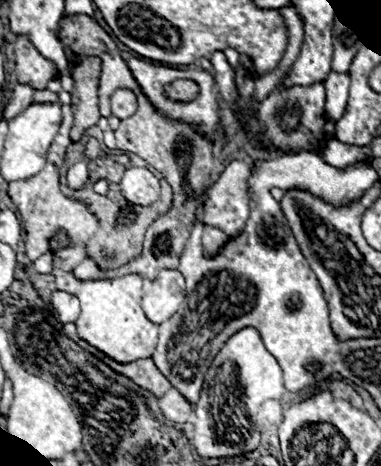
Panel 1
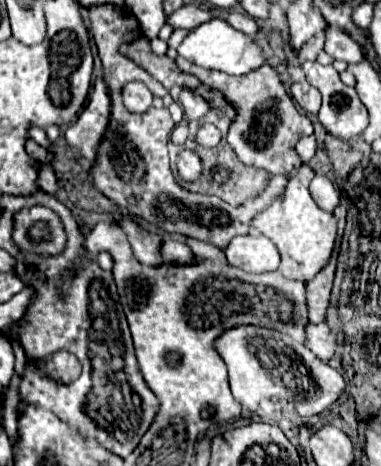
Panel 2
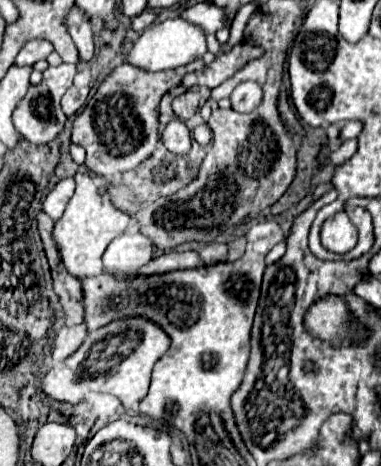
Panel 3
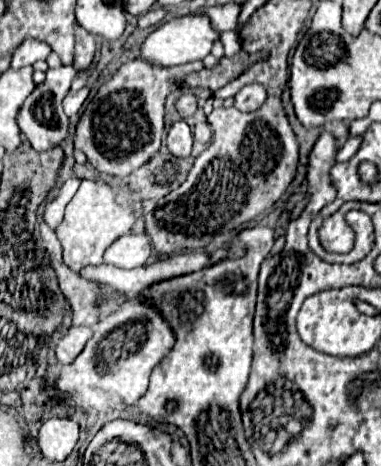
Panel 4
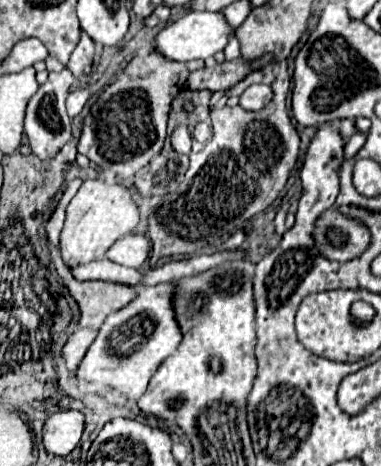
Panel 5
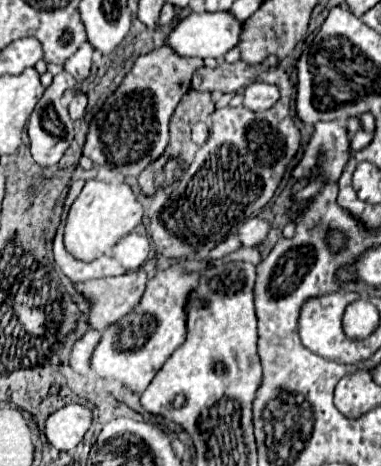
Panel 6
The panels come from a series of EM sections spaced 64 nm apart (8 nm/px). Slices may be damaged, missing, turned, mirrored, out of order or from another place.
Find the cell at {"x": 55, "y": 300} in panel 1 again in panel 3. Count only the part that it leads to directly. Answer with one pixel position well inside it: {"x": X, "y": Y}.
{"x": 55, "y": 205}

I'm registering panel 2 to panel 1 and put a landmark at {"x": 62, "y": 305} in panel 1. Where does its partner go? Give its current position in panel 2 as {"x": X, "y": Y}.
{"x": 329, "y": 186}

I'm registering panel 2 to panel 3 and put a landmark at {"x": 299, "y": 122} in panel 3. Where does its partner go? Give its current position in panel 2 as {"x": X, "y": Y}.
{"x": 81, "y": 122}

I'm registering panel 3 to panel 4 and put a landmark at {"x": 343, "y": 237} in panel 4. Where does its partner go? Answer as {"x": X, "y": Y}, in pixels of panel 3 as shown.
{"x": 343, "y": 237}

